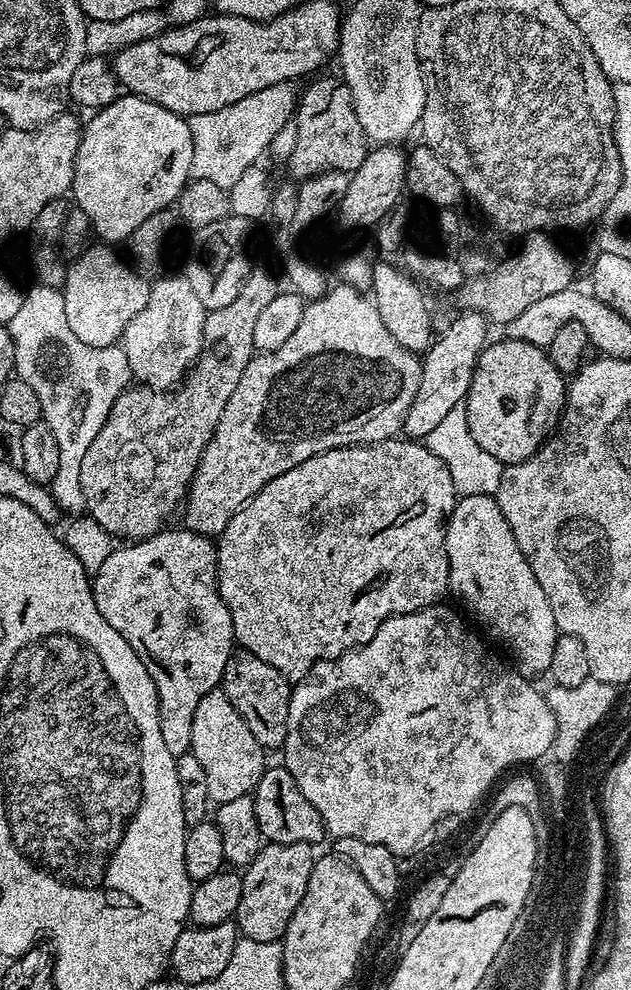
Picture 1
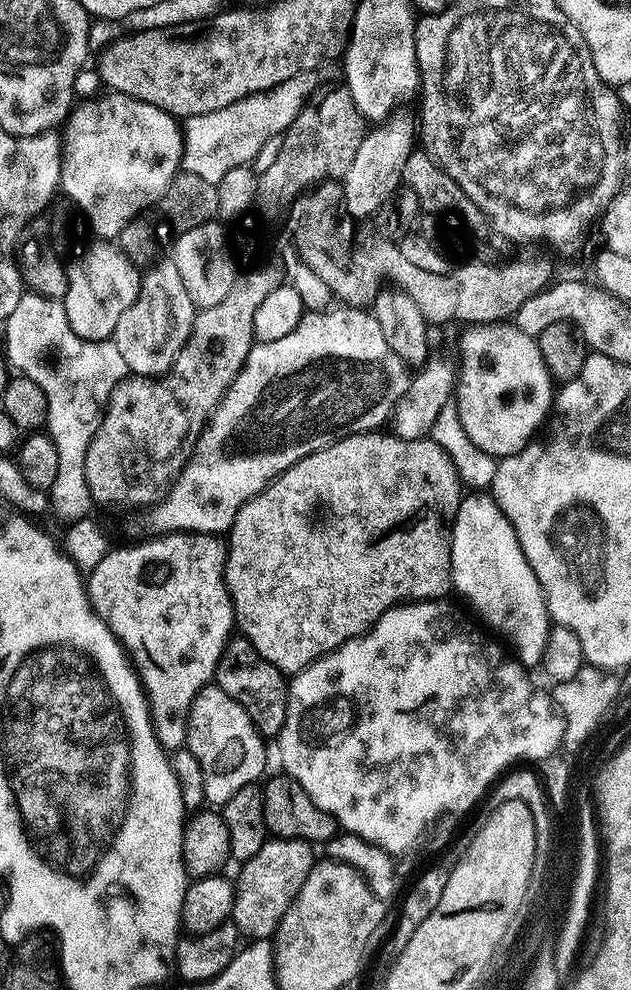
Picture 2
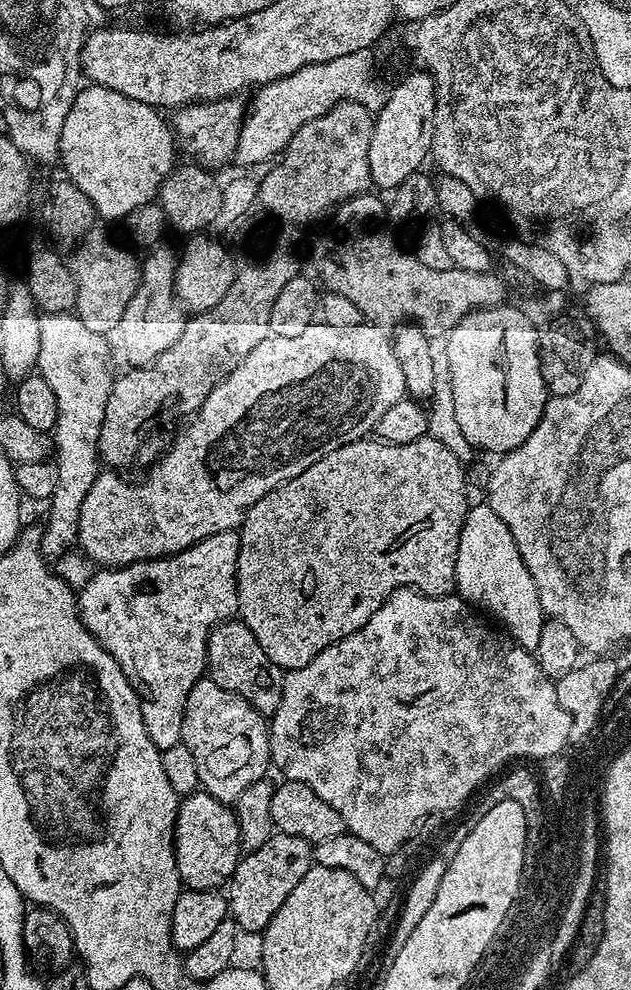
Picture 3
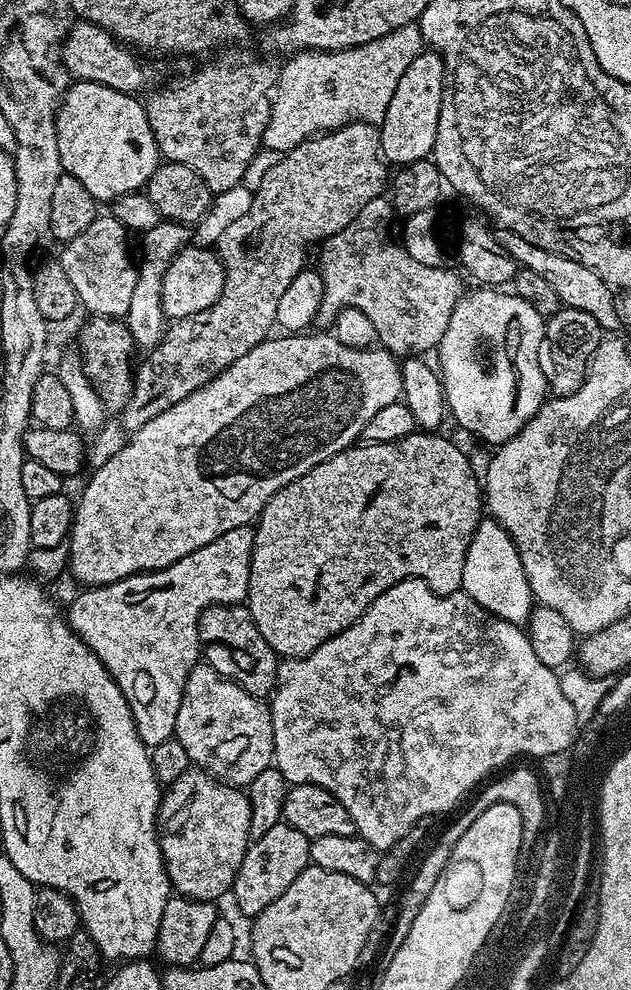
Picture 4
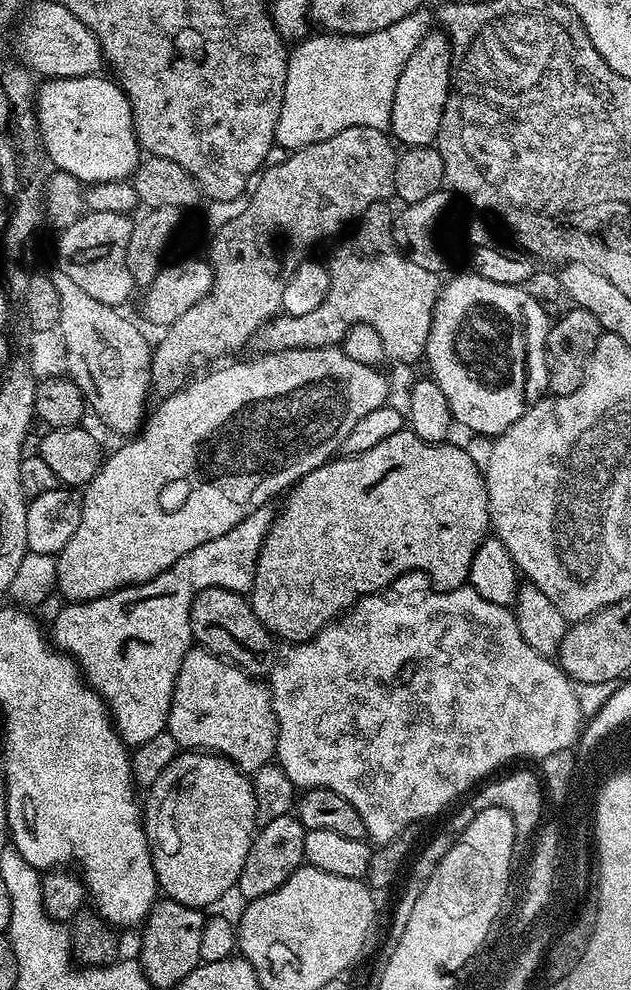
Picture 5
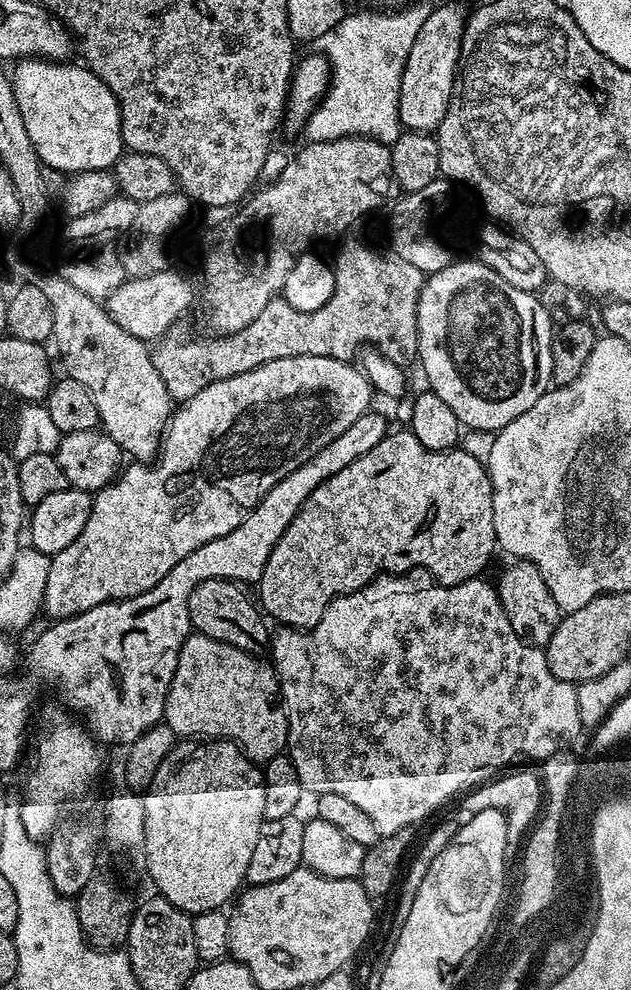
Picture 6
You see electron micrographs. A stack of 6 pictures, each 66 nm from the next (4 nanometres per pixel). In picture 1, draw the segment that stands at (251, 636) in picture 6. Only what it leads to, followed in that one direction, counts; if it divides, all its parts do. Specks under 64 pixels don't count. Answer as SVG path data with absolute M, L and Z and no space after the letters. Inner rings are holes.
M237 647L226 662L226 670L220 679L220 688L230 698L234 710L242 714L250 734L265 750L283 749L286 742L286 726L290 718L290 698L293 685L281 672L274 670L270 662L262 662L258 654L250 654L246 649Z

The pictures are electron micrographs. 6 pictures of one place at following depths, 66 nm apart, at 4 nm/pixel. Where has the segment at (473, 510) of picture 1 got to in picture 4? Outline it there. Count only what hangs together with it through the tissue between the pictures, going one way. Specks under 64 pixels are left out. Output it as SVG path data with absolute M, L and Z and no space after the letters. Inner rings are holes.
M491 518L481 519L480 525L474 530L470 546L466 550L462 582L462 591L474 598L474 602L478 602L478 606L482 606L490 614L511 624L527 625L528 616L534 607L534 597L528 585L526 570L522 566L522 558L510 534L498 521Z

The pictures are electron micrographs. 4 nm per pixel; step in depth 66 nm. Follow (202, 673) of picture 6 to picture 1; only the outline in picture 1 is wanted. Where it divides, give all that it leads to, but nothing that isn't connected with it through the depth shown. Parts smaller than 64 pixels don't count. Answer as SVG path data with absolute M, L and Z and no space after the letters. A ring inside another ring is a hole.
M223 690L206 694L206 698L198 702L198 710L194 710L190 751L194 758L198 758L198 762L202 762L206 770L210 798L212 804L216 806L249 795L255 789L266 767L265 749L261 748L254 734L250 734L250 726L246 726L242 714L234 710L230 698L226 698Z

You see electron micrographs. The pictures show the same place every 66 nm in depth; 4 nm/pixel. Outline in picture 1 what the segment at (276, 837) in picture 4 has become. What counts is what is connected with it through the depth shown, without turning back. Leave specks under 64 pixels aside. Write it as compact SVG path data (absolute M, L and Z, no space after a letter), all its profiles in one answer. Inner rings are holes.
M265 843L260 853L243 869L242 902L238 902L234 917L243 939L271 944L283 941L286 926L290 926L298 902L302 902L302 894L306 894L306 882L310 882L314 863L312 852L311 844Z

